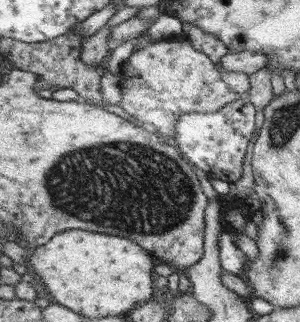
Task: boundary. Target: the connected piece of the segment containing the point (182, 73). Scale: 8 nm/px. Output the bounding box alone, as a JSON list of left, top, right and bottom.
[120,39,244,142]

